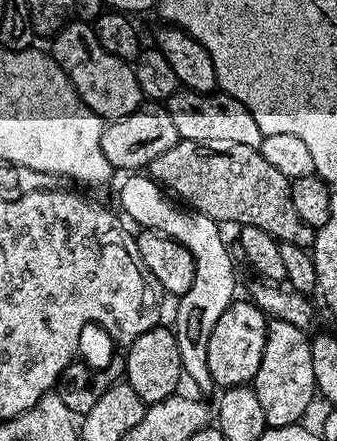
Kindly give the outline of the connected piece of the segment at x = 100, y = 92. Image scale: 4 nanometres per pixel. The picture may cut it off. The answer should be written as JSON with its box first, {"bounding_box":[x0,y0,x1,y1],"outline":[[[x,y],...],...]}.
{"bounding_box":[51,20,144,121],"outline":[[[73,20],[52,39],[51,55],[68,74],[76,92],[93,113],[106,121],[125,117],[142,107],[144,96],[132,67],[103,49],[94,27],[86,21]]]}

